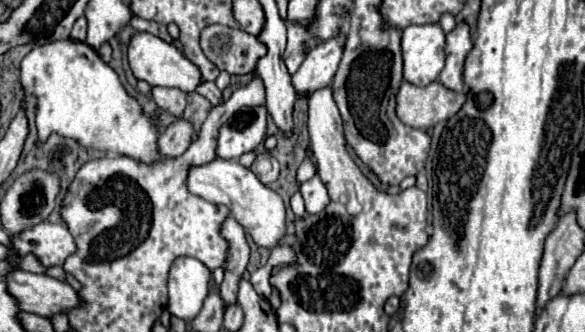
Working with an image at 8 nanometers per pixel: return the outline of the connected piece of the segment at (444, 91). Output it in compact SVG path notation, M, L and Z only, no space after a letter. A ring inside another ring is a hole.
M402 82L396 94L396 114L404 124L428 130L454 116L462 108L464 96L464 92L452 92L440 82L428 86Z

